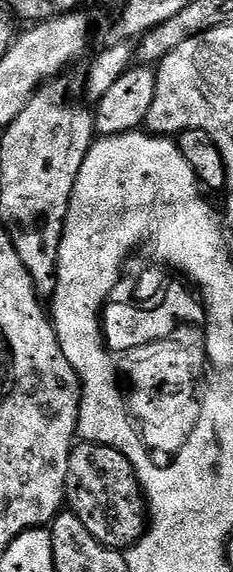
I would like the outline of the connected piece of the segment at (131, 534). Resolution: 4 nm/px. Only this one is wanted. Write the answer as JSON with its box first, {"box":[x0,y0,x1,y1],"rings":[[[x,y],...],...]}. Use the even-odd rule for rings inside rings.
{"box":[64,441,150,551],"rings":[[[80,441],[73,444],[64,491],[67,508],[75,513],[78,519],[82,519],[86,531],[90,531],[90,535],[94,535],[94,539],[98,539],[98,543],[106,547],[127,551],[137,545],[148,532],[150,518],[146,512],[144,488],[140,486],[132,461],[126,459],[126,455],[122,455],[122,451],[114,447],[99,445],[93,441]]]}

